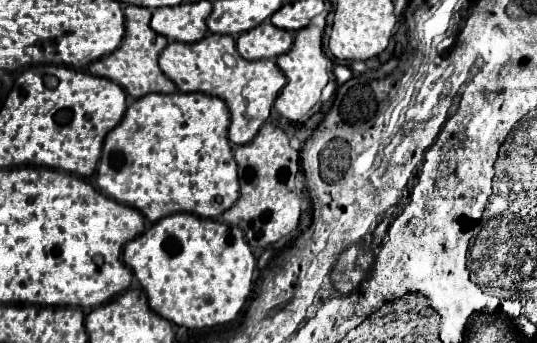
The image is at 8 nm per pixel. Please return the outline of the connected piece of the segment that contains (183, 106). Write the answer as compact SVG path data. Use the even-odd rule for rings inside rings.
M147 94L135 100L103 144L97 166L101 192L137 208L149 222L175 212L215 218L239 198L239 174L227 138L231 114L221 98L207 94Z

